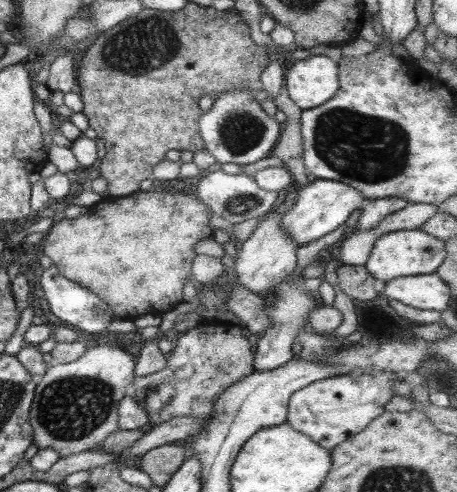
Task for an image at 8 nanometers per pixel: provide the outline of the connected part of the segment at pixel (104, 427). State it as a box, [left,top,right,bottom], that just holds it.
[29,346,135,457]

